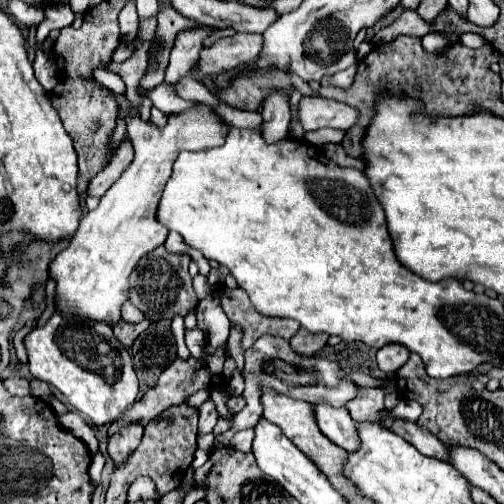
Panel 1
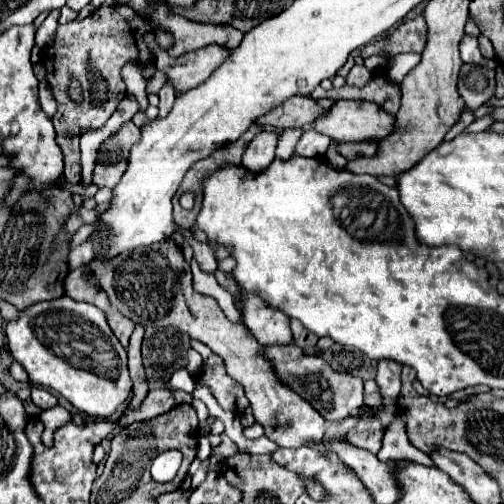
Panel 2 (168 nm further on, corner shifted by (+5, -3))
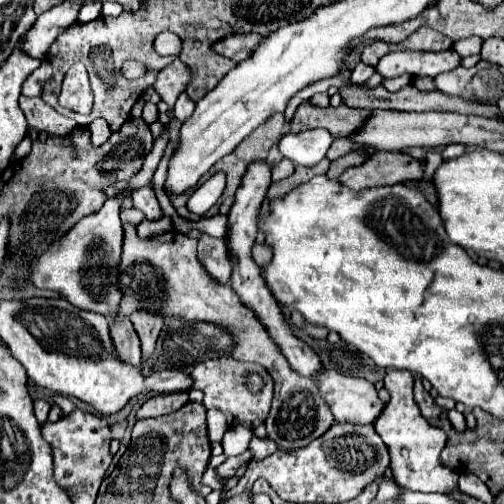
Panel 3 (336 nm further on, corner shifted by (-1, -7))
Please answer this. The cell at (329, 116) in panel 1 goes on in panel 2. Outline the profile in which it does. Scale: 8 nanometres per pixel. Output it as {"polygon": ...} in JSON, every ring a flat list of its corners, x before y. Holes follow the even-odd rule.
{"polygon":[[344,99,320,117,314,127,334,141,382,141,396,131,396,117,372,101]]}

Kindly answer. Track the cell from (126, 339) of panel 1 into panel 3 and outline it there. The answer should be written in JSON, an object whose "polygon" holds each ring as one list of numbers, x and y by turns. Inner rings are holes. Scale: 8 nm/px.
{"polygon":[[116,317,110,325,110,335,114,337,120,359,140,367,140,357,142,357,140,341,138,341,138,335,136,335,130,319,128,317]]}

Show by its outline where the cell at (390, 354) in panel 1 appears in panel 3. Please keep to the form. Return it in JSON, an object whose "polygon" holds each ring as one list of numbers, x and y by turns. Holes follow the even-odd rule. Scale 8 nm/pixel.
{"polygon":[[390,369,384,377,384,387,390,393,390,401,382,409,382,415,374,421,374,429,390,451,390,469,394,481,406,489,422,493,448,493,458,487,458,473,442,467,440,451,446,445,446,433,432,427,420,413,412,397,414,375,410,371]]}

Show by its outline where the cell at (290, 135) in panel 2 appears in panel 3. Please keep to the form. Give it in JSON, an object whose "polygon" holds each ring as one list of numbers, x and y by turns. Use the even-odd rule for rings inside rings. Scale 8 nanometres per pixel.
{"polygon":[[282,159,274,169,272,169,272,181,280,181,284,177,290,177,294,173,294,167,296,163,290,161,290,159]]}

